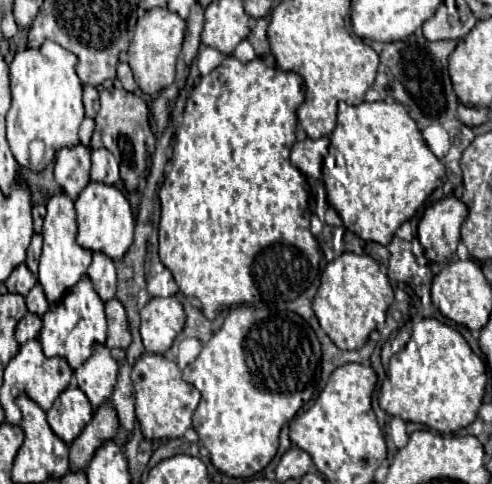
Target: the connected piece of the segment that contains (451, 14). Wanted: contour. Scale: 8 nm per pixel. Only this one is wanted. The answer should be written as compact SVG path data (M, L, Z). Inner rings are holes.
M440 4L436 14L424 22L424 38L430 42L438 40L462 40L474 24L474 18L468 12L460 12L458 6Z

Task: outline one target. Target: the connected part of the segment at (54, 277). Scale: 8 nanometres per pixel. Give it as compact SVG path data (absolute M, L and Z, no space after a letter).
M58 190L46 204L48 214L44 216L44 248L42 248L42 256L40 256L40 272L38 272L38 282L44 288L44 294L48 298L48 302L58 302L68 288L72 288L88 270L90 262L92 262L92 252L88 248L82 248L76 242L76 210L74 210L74 202L70 200L70 196L66 196L66 192Z

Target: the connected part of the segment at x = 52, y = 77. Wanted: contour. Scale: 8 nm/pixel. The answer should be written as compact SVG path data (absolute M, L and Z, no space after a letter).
M46 40L40 48L24 48L16 52L10 64L12 108L8 110L6 126L10 150L20 166L30 166L28 144L34 138L42 140L54 152L64 146L78 144L78 128L84 120L84 102L76 64L78 58L52 40Z

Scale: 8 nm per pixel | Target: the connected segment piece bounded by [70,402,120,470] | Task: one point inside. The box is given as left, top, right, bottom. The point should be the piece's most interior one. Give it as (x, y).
(104, 423)

